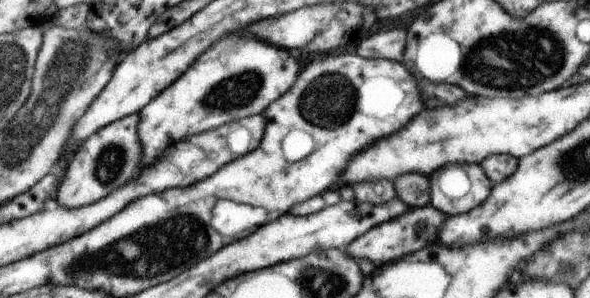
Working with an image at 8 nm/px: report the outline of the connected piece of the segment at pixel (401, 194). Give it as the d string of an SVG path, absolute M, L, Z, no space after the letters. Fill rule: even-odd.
M409 173L394 180L397 198L413 208L430 204L430 186L432 178L419 173Z

